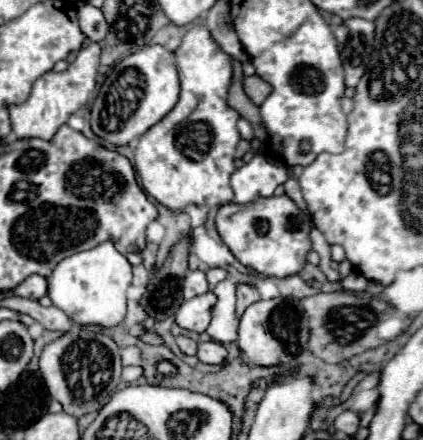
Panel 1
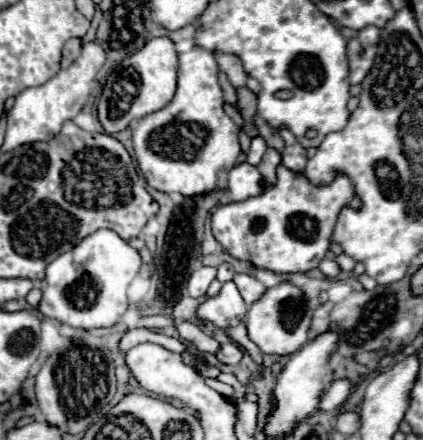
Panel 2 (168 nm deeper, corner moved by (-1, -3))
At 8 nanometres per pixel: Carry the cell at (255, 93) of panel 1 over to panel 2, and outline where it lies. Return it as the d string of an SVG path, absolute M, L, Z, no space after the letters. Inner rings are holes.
M240 87L238 89L238 105L240 105L240 113L244 117L244 125L246 125L246 133L250 137L258 135L256 127L252 125L252 117L256 115L256 103L258 103L258 95L254 91L250 91L248 87Z

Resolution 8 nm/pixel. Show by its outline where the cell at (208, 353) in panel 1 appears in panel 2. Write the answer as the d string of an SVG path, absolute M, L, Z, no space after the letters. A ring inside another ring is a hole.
M226 343L216 351L216 359L222 365L236 365L242 359L242 349L236 343Z

